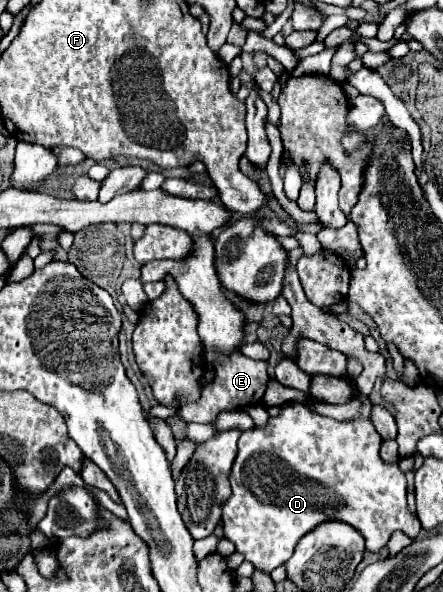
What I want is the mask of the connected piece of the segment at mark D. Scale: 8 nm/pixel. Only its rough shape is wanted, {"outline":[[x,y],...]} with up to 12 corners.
{"outline":[[370,420],[242,432],[224,538],[262,572],[324,520],[416,538]]}

